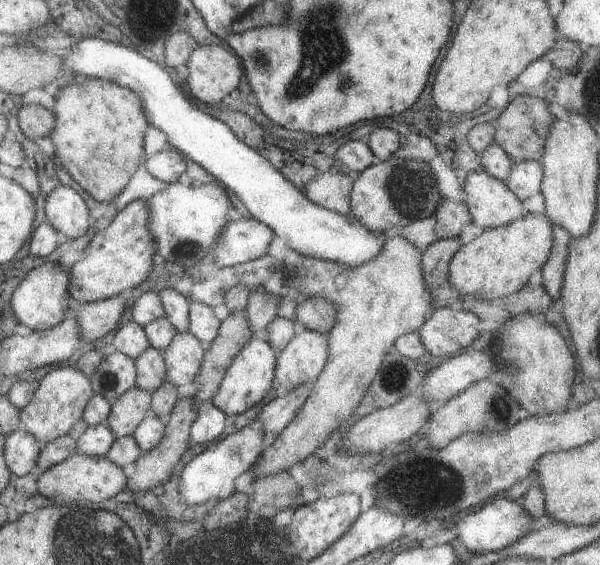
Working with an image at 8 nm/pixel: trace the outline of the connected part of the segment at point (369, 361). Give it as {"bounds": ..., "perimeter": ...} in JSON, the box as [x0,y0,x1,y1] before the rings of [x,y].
{"bounds":[248,236,433,479],"perimeter":[[[395,236],[385,239],[380,254],[374,256],[372,260],[356,266],[344,266],[338,262],[308,258],[308,256],[302,256],[292,251],[288,251],[283,257],[281,296],[292,296],[296,305],[310,296],[328,300],[330,304],[334,304],[336,320],[330,330],[324,333],[326,342],[328,342],[328,356],[322,370],[310,382],[308,396],[300,410],[296,412],[296,416],[277,435],[271,437],[266,448],[248,470],[253,479],[285,471],[288,466],[294,466],[297,462],[304,460],[306,456],[310,456],[316,448],[320,448],[324,444],[324,441],[331,441],[333,439],[332,431],[339,428],[341,423],[348,422],[350,414],[360,404],[362,396],[380,370],[382,359],[391,350],[394,341],[402,334],[416,331],[430,316],[433,309],[432,298],[430,295],[426,295],[426,286],[424,286],[422,272],[420,272],[420,256],[421,250],[418,250],[416,246],[410,246],[408,240]]]}

